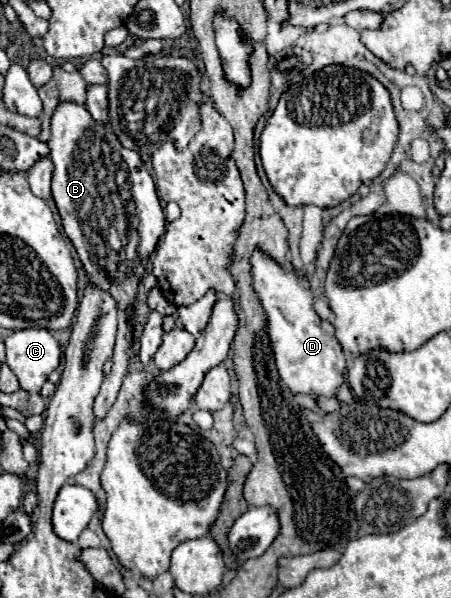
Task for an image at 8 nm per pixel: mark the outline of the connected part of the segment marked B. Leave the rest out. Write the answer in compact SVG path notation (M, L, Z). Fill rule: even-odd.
M60 103L52 115L52 135L48 139L50 159L54 163L52 195L62 217L62 225L72 245L76 247L80 261L88 273L88 279L118 301L120 309L128 309L136 301L136 287L144 275L144 265L154 253L158 239L164 235L164 213L156 195L154 179L148 173L138 151L122 147L118 137L106 123L96 123L88 109L78 103ZM114 171L126 171L126 181L136 205L138 217L138 241L130 241L126 235L118 235L114 227L114 203L110 195L114 191Z

